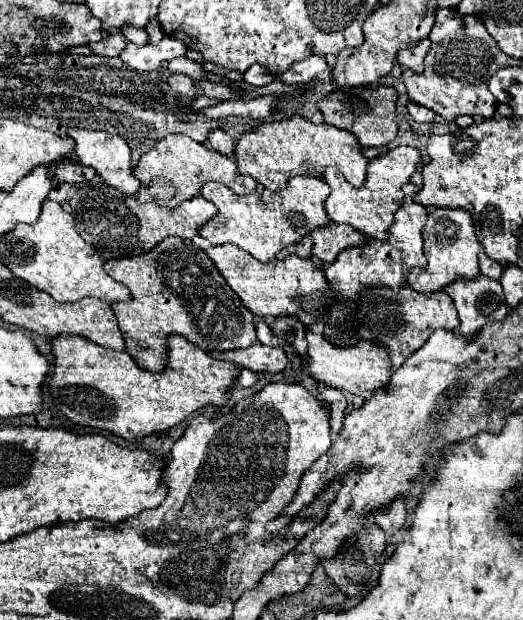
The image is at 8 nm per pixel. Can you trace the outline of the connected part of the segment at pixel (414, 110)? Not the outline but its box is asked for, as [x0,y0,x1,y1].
[408,102,436,122]

